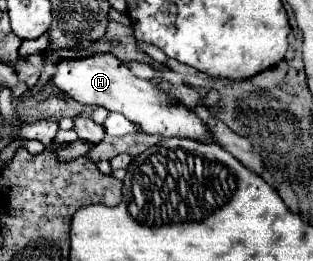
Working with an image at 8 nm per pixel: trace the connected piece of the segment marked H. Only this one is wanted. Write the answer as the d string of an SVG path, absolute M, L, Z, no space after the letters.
M98 53L78 59L60 59L54 63L54 67L56 73L52 75L52 83L82 105L104 107L108 111L122 113L124 117L140 125L140 129L148 135L194 137L198 141L212 141L206 125L200 121L198 115L188 115L180 105L170 107L168 97L162 97L162 93L158 93L154 85L150 85L150 81L134 77L132 71L110 53Z

